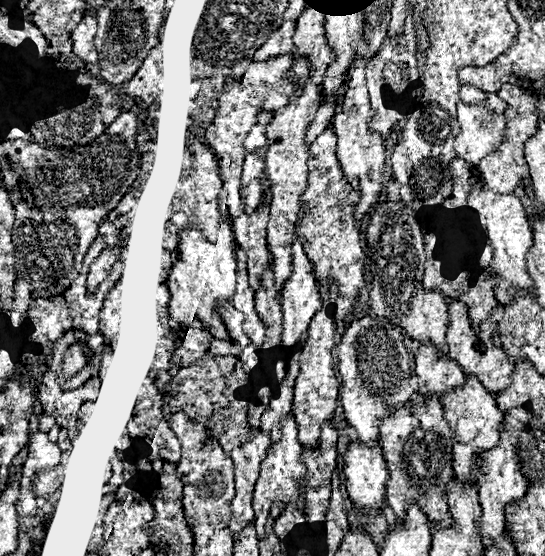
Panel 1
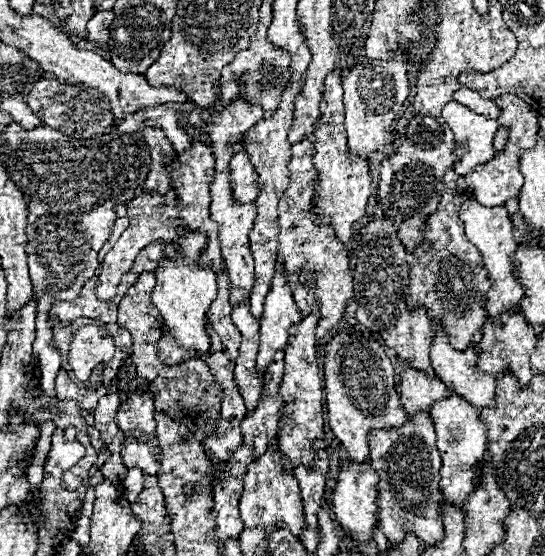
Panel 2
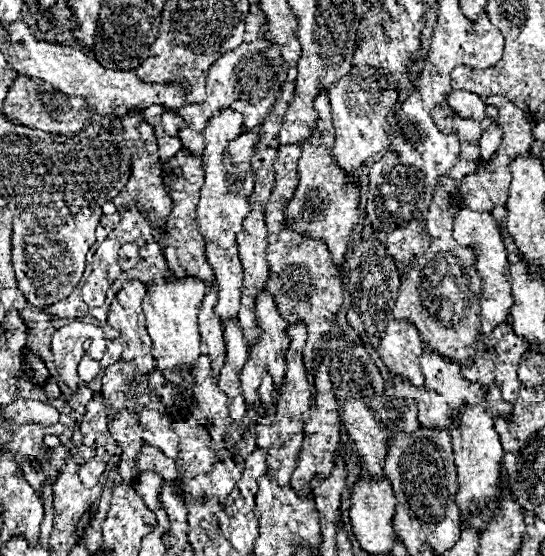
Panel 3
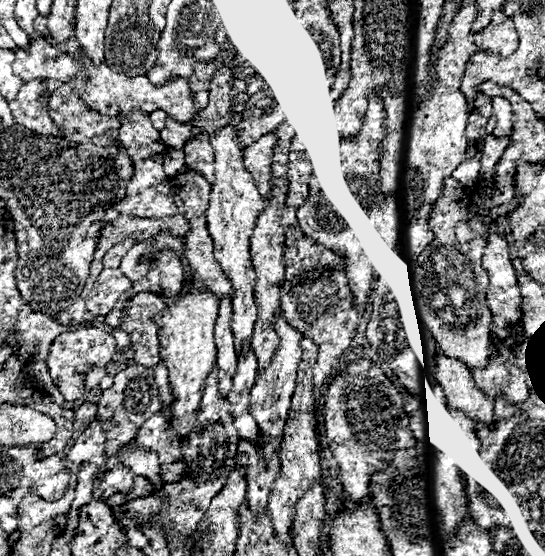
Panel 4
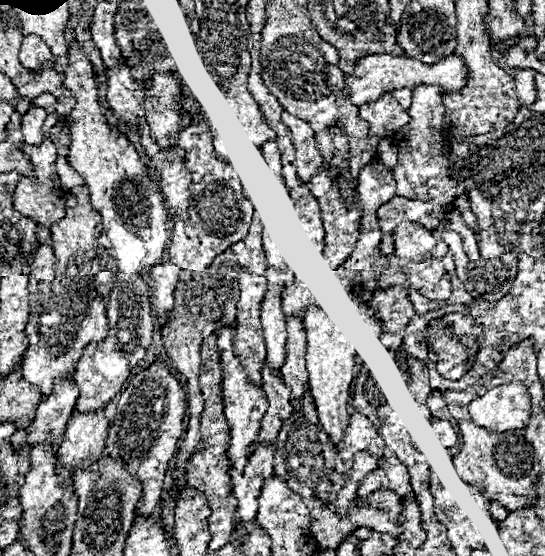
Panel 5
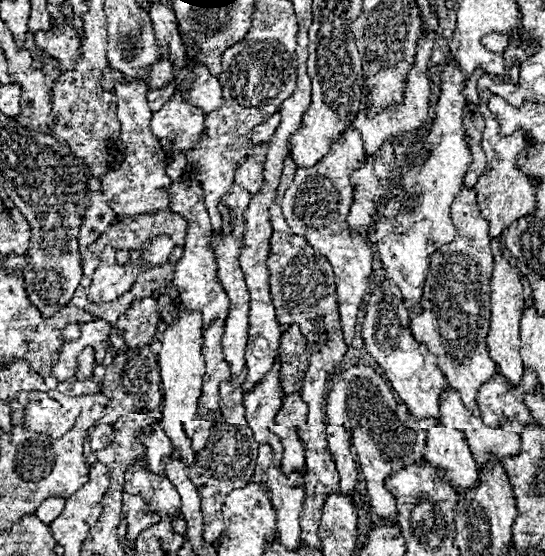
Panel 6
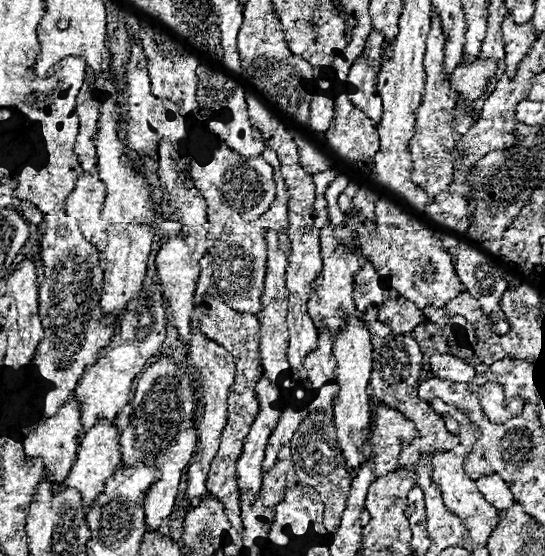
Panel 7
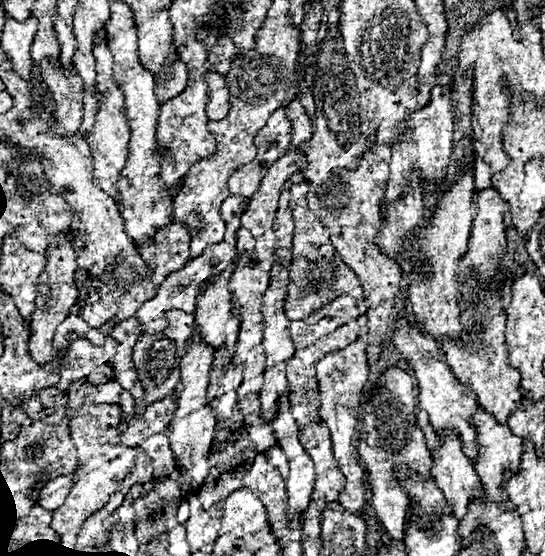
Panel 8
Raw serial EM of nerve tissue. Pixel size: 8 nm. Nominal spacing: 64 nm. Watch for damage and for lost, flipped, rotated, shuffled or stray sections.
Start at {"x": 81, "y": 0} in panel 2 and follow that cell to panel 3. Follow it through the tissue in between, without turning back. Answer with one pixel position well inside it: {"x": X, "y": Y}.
{"x": 62, "y": 13}

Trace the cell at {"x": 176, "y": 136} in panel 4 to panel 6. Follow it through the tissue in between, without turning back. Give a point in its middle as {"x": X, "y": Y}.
{"x": 180, "y": 125}

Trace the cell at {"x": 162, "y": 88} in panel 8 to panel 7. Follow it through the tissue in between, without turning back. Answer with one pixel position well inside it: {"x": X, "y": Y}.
{"x": 362, "y": 79}

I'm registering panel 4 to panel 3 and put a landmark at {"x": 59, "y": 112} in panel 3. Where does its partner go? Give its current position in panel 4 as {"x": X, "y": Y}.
{"x": 70, "y": 116}

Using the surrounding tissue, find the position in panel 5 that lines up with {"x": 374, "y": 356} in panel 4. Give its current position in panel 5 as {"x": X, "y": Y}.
{"x": 147, "y": 351}

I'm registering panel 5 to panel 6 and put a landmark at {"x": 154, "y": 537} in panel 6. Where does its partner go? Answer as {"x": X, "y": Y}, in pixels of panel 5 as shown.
{"x": 380, "y": 541}

